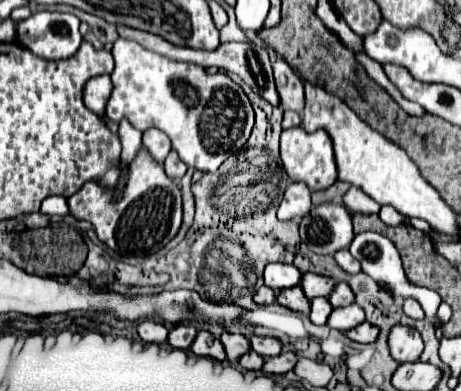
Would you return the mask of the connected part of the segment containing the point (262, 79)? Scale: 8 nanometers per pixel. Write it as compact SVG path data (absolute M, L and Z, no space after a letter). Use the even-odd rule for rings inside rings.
M117 25L117 33L119 37L123 39L131 39L131 41L137 41L139 45L143 45L145 49L149 51L155 51L159 55L165 55L173 61L189 61L189 63L197 63L201 67L219 67L219 69L225 69L225 71L233 71L237 73L253 91L257 91L263 99L267 99L271 105L279 107L281 105L281 99L277 95L277 89L275 89L275 79L273 79L273 71L271 71L271 61L269 61L269 55L265 51L265 47L261 45L251 45L251 43L221 43L217 49L213 51L205 51L205 49L191 49L191 47L179 47L179 45L173 45L153 33L147 33L147 31L139 31L139 29L133 29L133 27L125 27L125 25Z

